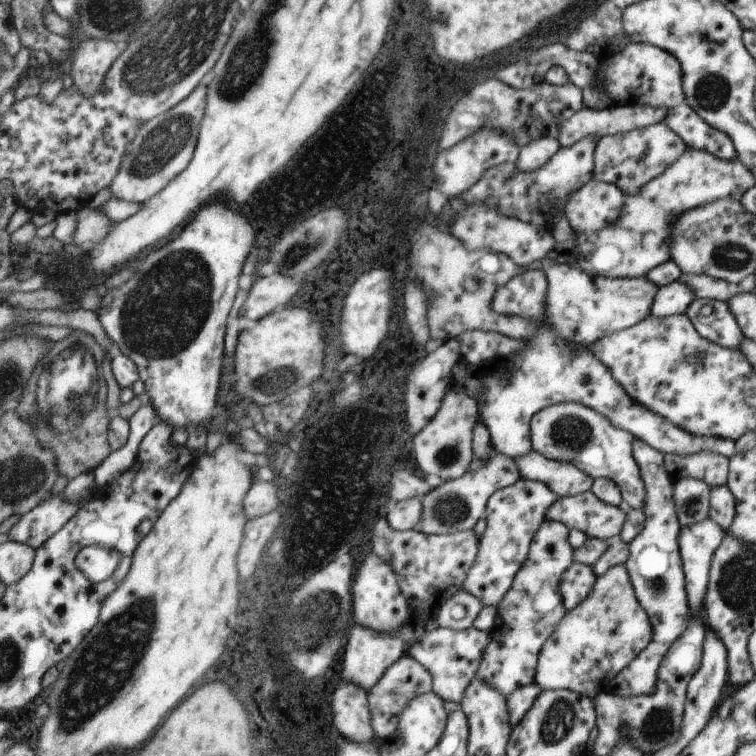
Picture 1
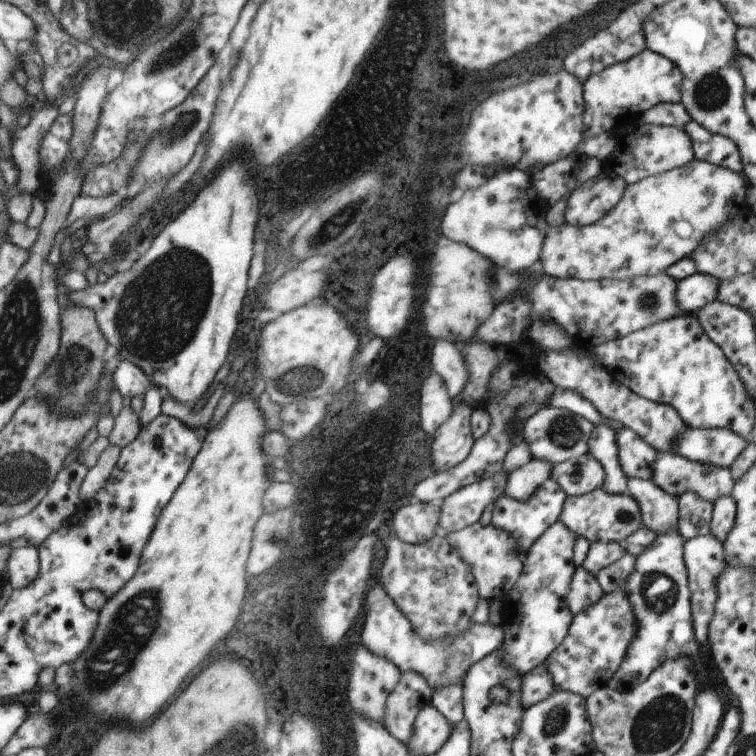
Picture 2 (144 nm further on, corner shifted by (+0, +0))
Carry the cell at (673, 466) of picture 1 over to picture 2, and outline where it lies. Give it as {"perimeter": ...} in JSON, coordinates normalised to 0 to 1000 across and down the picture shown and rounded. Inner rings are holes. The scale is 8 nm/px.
{"perimeter":[[[872,598],[872,606],[866,608],[866,624],[861,627],[861,638],[885,656],[896,659],[903,651],[917,651],[927,661],[935,661],[940,667],[946,667],[946,661],[951,656],[967,656],[967,648],[970,648],[970,635],[967,635],[964,619],[930,614],[930,611],[911,611],[909,606],[901,606],[901,603],[885,601],[885,598]]]}

